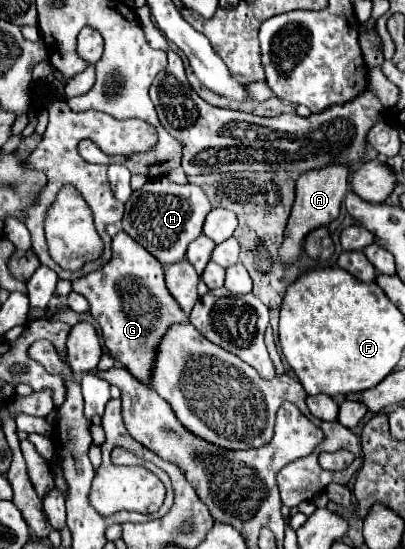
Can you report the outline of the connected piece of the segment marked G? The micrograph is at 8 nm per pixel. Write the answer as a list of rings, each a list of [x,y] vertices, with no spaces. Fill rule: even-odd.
[[[126,233],[112,239],[112,259],[96,273],[72,281],[76,293],[82,293],[90,303],[92,317],[100,323],[104,343],[110,355],[120,361],[136,379],[152,383],[152,369],[158,341],[170,325],[188,323],[188,315],[176,305],[176,299],[164,285],[164,269],[142,245],[130,241]],[[132,277],[132,279],[126,279]]]

